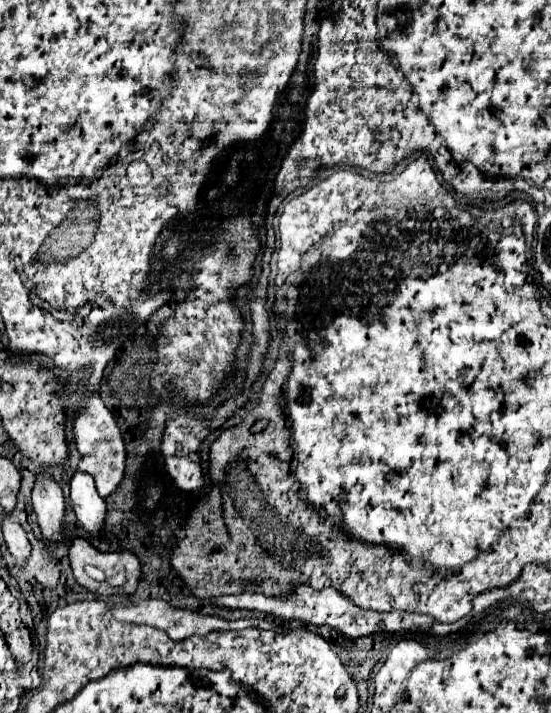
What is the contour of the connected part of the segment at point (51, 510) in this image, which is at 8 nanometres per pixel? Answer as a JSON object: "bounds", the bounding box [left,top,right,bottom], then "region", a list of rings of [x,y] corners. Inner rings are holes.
{"bounds":[31,473,65,541],"region":[[[39,473],[35,487],[31,491],[33,509],[37,513],[37,523],[49,541],[61,541],[61,521],[65,513],[65,499],[61,485],[49,475]]]}

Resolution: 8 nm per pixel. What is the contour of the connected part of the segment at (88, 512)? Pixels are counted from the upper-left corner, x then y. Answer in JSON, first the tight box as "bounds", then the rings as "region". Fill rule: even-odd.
{"bounds":[71,471,105,535],"region":[[[77,471],[71,481],[71,507],[77,515],[77,521],[91,533],[97,535],[103,527],[103,519],[105,519],[105,501],[99,497],[99,493],[95,491],[95,483],[93,477],[87,473]]]}

